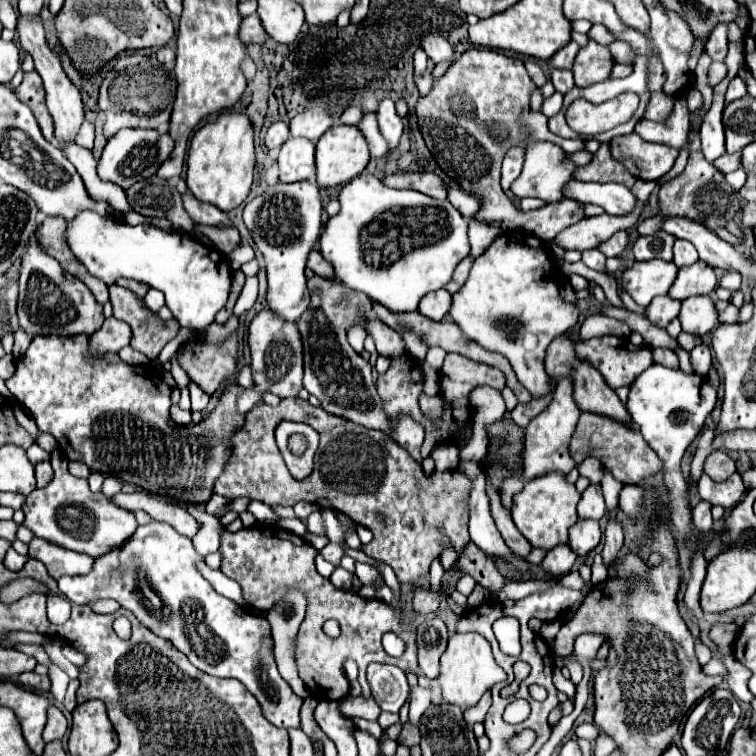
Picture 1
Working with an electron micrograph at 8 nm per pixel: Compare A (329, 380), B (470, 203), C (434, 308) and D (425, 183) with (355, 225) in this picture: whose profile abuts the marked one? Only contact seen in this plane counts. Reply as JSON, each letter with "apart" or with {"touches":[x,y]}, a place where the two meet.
{"A":{"touches":[354,289]},"B":{"touches":[457,209]},"C":{"touches":[425,295]},"D":{"touches":[413,190]}}

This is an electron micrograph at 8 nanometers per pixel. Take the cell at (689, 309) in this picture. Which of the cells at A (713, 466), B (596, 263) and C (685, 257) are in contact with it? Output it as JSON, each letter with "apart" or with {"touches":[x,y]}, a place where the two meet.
{"A":"apart","B":"apart","C":"apart"}

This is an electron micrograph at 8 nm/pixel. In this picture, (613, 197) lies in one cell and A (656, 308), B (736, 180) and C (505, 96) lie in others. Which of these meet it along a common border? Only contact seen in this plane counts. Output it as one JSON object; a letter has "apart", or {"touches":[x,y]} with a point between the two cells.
{"A":"apart","B":"apart","C":{"touches":[574,200]}}

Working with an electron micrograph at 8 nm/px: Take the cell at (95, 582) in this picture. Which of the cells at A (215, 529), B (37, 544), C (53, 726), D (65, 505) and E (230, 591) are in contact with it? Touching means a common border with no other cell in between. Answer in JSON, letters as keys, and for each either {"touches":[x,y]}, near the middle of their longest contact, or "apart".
{"A":{"touches":[194,547]},"B":{"touches":[77,574]},"C":"apart","D":{"touches":[117,546]},"E":{"touches":[215,590]}}

